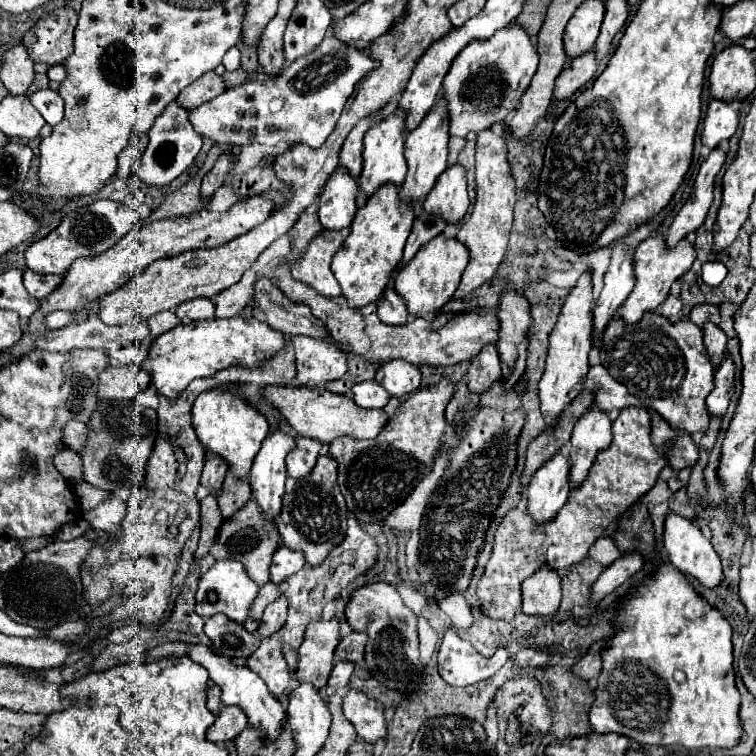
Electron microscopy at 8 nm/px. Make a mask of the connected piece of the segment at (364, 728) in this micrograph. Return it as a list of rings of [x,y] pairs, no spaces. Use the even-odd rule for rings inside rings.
[[[350,688],[342,700],[342,712],[348,722],[352,722],[358,738],[368,744],[374,744],[380,738],[386,738],[386,724],[382,716],[382,702],[368,698],[364,692]]]

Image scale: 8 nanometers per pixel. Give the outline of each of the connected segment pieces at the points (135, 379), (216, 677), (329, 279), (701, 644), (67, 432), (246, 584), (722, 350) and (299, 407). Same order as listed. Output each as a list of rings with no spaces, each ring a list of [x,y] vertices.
[[[108,366],[98,376],[98,398],[130,400],[150,384],[150,374],[138,366]]]
[[[168,642],[168,644],[160,644],[156,648],[152,648],[146,658],[150,660],[158,660],[158,658],[170,658],[170,656],[190,656],[194,662],[198,662],[200,666],[204,666],[210,674],[210,680],[216,682],[222,688],[222,704],[230,706],[236,704],[244,710],[244,714],[248,716],[248,726],[258,730],[262,736],[266,736],[268,740],[276,740],[282,732],[282,722],[286,718],[286,712],[282,708],[282,702],[270,694],[268,686],[264,684],[264,680],[252,672],[248,666],[236,666],[230,658],[218,656],[214,654],[208,646],[200,646],[200,644],[182,644],[182,642]]]
[[[348,228],[342,230],[324,230],[310,240],[302,258],[292,266],[292,276],[308,286],[312,286],[322,296],[334,298],[340,296],[342,290],[330,270],[332,256],[338,248],[342,248],[344,238],[348,236]]]
[[[668,514],[666,516],[666,524],[664,524],[664,548],[670,554],[672,566],[658,566],[656,572],[652,574],[652,578],[648,582],[640,584],[638,588],[634,588],[628,594],[628,598],[622,602],[622,606],[620,606],[620,612],[618,612],[618,618],[616,618],[616,626],[620,630],[612,638],[612,646],[604,652],[604,668],[602,668],[600,678],[598,678],[596,700],[594,700],[594,704],[590,708],[590,714],[588,714],[590,716],[590,726],[592,726],[594,732],[600,732],[600,734],[616,732],[616,734],[622,734],[622,736],[638,742],[638,744],[652,744],[652,746],[674,746],[674,744],[680,744],[680,746],[684,746],[688,750],[694,750],[694,748],[734,748],[742,740],[742,724],[740,724],[740,692],[738,692],[736,680],[734,680],[736,674],[734,674],[734,656],[732,656],[732,628],[724,620],[724,616],[716,608],[712,608],[704,598],[700,598],[694,592],[694,588],[688,584],[688,580],[680,574],[680,572],[684,572],[686,576],[696,578],[702,586],[712,590],[712,588],[720,586],[722,580],[724,580],[720,558],[714,552],[712,544],[704,538],[700,528],[694,526],[690,520],[678,516],[678,514]]]
[[[70,422],[64,426],[64,442],[68,448],[72,448],[74,452],[82,450],[84,442],[86,442],[86,432],[88,432],[88,426],[84,422]]]
[[[220,560],[214,566],[210,566],[208,572],[200,576],[200,584],[196,590],[196,612],[202,618],[214,616],[218,612],[226,614],[232,622],[242,624],[248,618],[248,610],[252,600],[258,594],[258,584],[252,582],[244,570],[244,566],[236,560]]]
[[[704,322],[704,346],[710,354],[710,360],[712,360],[712,366],[718,368],[724,354],[726,354],[726,334],[712,322]]]
[[[270,384],[262,388],[264,400],[268,400],[278,414],[300,434],[300,436],[312,436],[320,442],[332,442],[338,436],[352,436],[358,440],[376,438],[384,424],[388,422],[388,416],[384,410],[366,410],[354,404],[352,398],[344,394],[330,392],[326,388],[308,388],[304,384]]]

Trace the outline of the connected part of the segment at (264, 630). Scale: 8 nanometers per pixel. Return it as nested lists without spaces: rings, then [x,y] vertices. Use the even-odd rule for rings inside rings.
[[[280,596],[272,604],[268,604],[264,614],[262,614],[258,634],[264,638],[264,636],[272,636],[274,632],[278,632],[284,626],[286,612],[288,612],[288,600],[284,596]]]

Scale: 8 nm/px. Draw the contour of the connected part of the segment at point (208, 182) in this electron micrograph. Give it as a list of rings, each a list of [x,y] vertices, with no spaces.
[[[222,154],[222,156],[218,158],[216,166],[204,176],[204,180],[202,180],[202,198],[204,198],[204,200],[210,200],[210,196],[222,186],[224,176],[226,176],[230,164],[232,164],[230,154]]]

